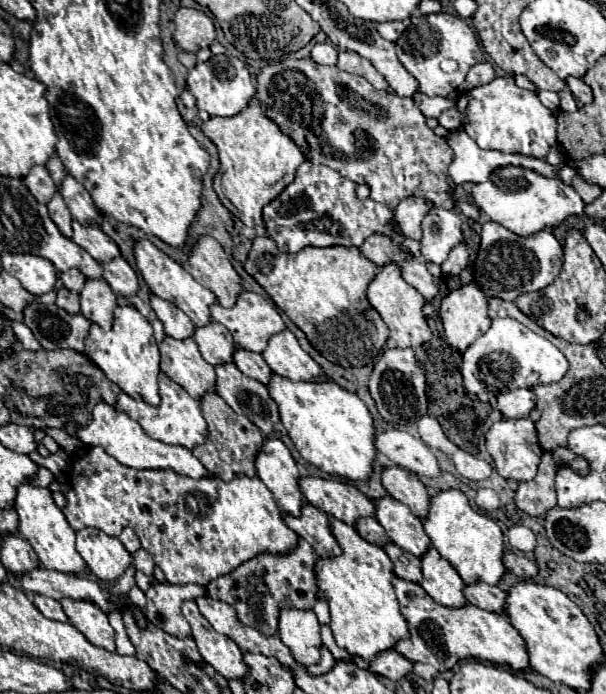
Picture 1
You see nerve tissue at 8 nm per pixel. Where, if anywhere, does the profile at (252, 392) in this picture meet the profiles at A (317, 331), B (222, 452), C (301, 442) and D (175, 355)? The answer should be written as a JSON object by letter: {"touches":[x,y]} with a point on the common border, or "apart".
{"A":"apart","B":{"touches":[240,414]},"C":{"touches":[275,403]},"D":{"touches":[216,378]}}

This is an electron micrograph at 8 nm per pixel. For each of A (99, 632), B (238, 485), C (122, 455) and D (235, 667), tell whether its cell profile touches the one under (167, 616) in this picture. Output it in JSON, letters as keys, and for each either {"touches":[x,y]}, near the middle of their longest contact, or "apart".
{"A":"apart","B":{"touches":[185,584]},"C":"apart","D":{"touches":[185,616]}}

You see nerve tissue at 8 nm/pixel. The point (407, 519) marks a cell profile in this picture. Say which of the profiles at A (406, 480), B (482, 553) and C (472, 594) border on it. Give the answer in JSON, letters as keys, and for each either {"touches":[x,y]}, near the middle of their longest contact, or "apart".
{"A":{"touches":[407,507]},"B":{"touches":[426,533]},"C":"apart"}

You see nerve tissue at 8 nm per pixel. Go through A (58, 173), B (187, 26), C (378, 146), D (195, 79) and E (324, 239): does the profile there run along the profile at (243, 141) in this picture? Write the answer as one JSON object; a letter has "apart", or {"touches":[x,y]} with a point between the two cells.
{"A":"apart","B":"apart","C":{"touches":[270,119]},"D":{"touches":[232,115]},"E":{"touches":[280,191]}}

